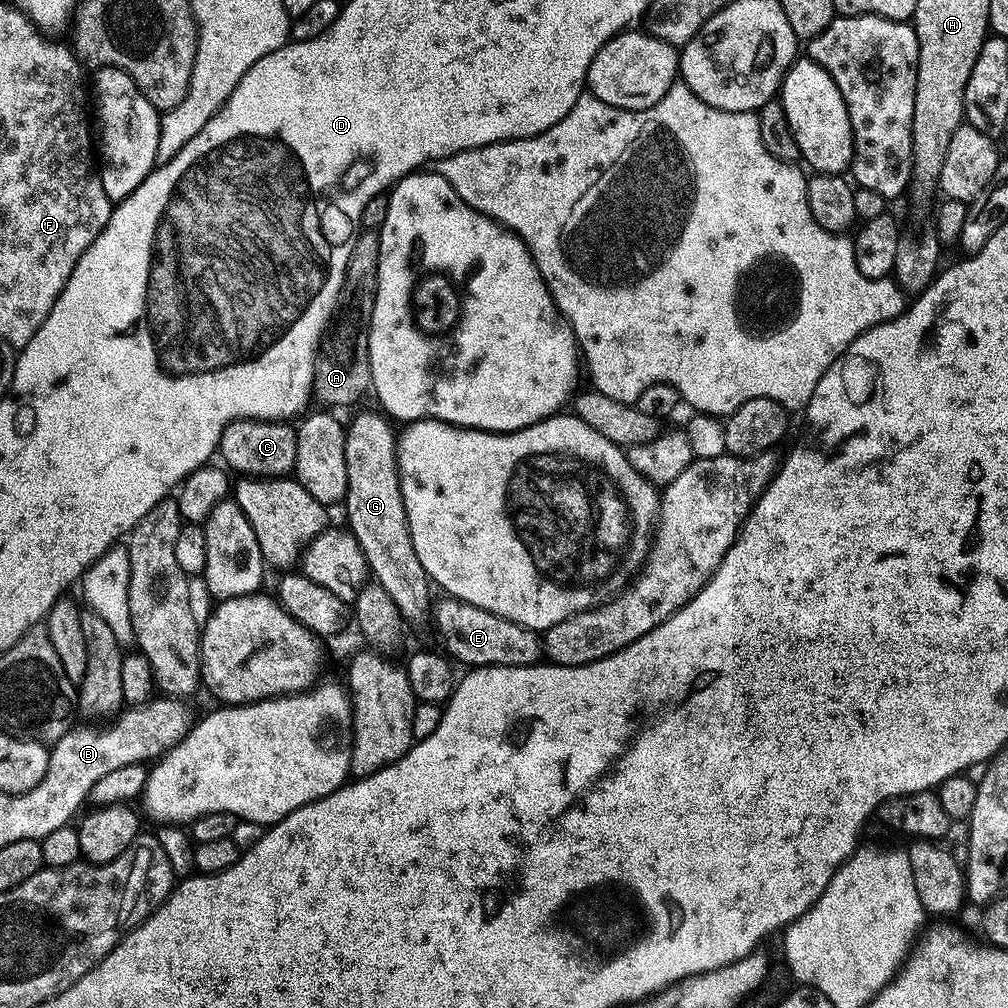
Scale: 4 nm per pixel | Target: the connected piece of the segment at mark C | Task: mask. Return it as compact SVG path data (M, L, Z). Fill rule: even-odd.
M283 419L231 420L222 430L218 456L233 473L248 478L284 478L296 467L296 428Z

